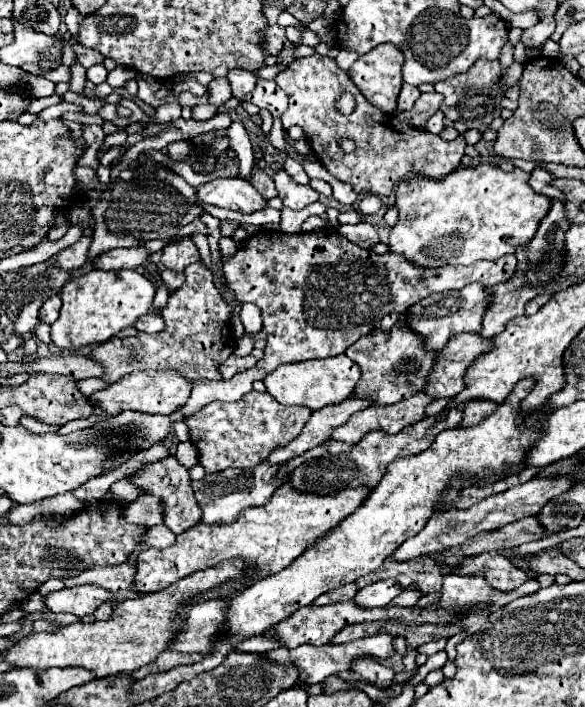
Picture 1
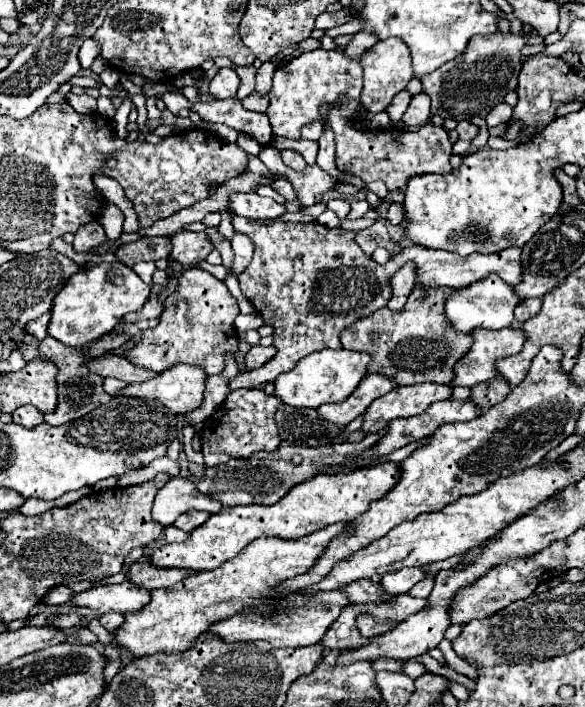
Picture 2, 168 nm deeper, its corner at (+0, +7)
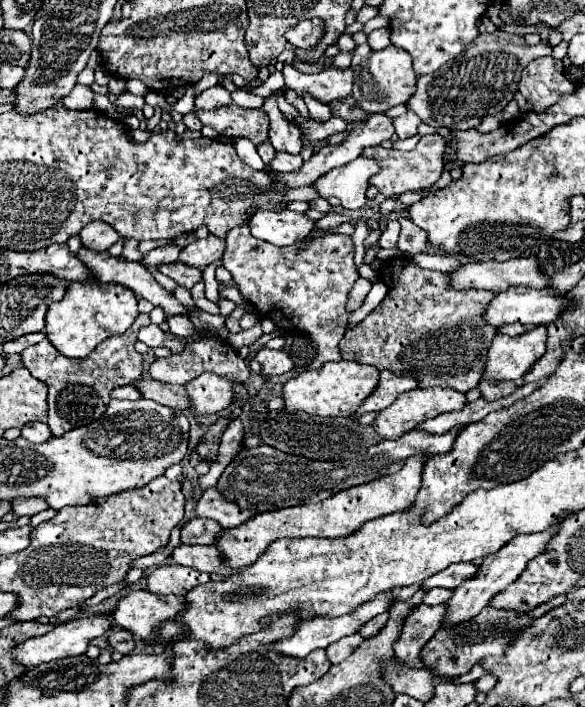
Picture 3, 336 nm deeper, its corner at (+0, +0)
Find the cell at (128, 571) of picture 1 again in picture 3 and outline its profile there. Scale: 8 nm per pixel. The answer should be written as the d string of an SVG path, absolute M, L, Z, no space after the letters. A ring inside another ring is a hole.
M161 565L147 575L147 589L159 595L183 595L191 591L195 585L217 581L217 573L203 573L183 565Z

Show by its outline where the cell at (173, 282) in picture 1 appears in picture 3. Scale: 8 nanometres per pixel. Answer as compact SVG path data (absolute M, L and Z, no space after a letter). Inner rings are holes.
M139 315L125 333L109 337L107 341L97 345L95 351L85 359L67 359L47 339L33 347L27 347L21 353L23 365L31 371L31 375L47 383L49 405L47 425L53 435L63 435L75 427L89 425L107 409L111 401L109 399L111 389L141 379L143 355L137 353L133 345L137 341L139 329L149 323L151 323L149 315Z

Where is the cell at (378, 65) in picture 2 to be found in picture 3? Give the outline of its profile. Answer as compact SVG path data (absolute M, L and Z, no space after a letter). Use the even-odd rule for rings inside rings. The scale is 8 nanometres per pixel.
M389 45L381 51L373 51L361 67L355 67L353 99L369 115L383 113L399 103L405 103L415 91L415 81L417 81L417 75L413 73L413 67L411 67L411 55L407 55L405 49Z

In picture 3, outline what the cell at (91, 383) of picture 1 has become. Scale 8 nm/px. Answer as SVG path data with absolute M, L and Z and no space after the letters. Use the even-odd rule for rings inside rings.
M125 385L125 387L117 387L111 391L111 399L139 399L141 393L137 393L135 387Z

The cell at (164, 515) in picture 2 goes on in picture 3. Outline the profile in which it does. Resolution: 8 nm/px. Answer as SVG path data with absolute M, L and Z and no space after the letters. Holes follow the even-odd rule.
M213 487L207 489L201 499L195 503L195 515L197 517L207 517L217 521L223 529L231 529L253 517L255 513L239 509L237 505L231 505L231 501L223 501L223 495Z

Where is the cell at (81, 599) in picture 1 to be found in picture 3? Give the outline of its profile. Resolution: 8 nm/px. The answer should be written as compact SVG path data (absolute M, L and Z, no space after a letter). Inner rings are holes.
M133 589L117 601L111 615L119 627L143 639L151 637L151 629L155 629L159 621L167 621L167 617L179 613L179 601L183 601L183 597L163 597L147 589Z

